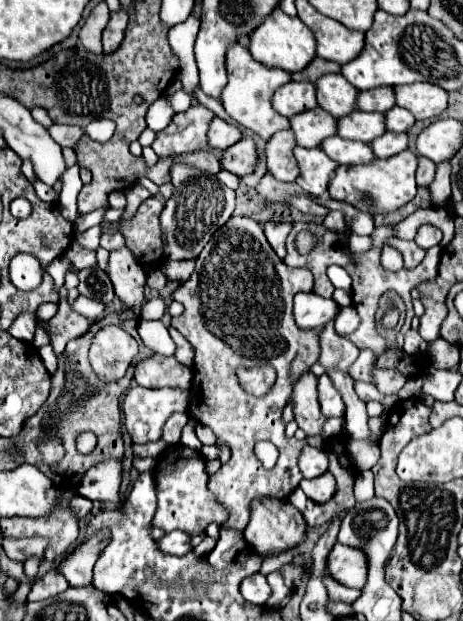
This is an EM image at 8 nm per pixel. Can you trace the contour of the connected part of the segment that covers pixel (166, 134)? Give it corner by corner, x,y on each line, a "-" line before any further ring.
201,104
189,106
185,112
175,114
167,128
157,132
151,148
159,158
173,158
197,150
221,154
219,150
211,148
207,142
207,130
213,118
215,114
205,106

